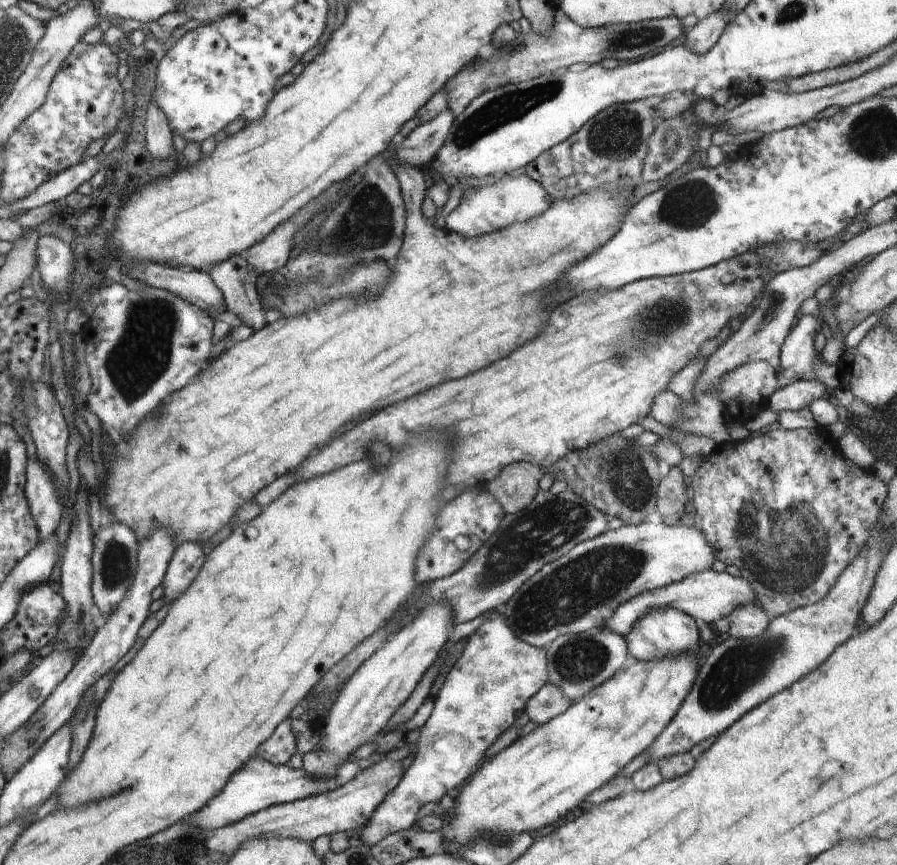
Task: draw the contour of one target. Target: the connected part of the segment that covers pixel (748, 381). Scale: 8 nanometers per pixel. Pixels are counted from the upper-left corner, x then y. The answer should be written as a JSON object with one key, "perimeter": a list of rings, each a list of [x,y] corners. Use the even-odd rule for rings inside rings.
{"perimeter":[[[752,361],[744,364],[742,368],[726,374],[720,380],[716,394],[718,394],[718,400],[724,404],[724,420],[728,424],[741,422],[744,425],[768,408],[769,398],[778,388],[775,372],[776,370],[768,362]]]}

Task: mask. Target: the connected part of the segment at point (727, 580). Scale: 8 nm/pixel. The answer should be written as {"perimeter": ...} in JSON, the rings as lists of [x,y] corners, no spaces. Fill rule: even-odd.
{"perimeter":[[[712,569],[700,570],[690,576],[686,576],[680,582],[674,582],[670,586],[664,586],[656,590],[644,592],[631,598],[628,602],[621,604],[614,611],[614,614],[606,620],[601,630],[616,632],[618,636],[626,636],[632,626],[650,610],[660,610],[660,608],[674,608],[684,614],[689,614],[696,622],[713,624],[716,620],[726,617],[732,610],[740,606],[746,606],[750,602],[756,601],[756,595],[752,586],[742,577],[733,577],[726,572],[716,572]]]}

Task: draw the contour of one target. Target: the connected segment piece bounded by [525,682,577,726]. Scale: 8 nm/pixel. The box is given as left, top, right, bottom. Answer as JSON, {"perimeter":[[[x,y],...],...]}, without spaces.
{"perimeter":[[[547,682],[528,700],[525,711],[530,721],[542,726],[555,716],[564,714],[572,704],[576,704],[576,701],[568,700],[564,696],[564,692],[560,692],[558,686],[554,686],[552,682]]]}

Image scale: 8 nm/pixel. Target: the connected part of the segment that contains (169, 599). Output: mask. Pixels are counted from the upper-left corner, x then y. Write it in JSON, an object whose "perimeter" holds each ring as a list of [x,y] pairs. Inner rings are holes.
{"perimeter":[[[184,542],[175,548],[164,580],[161,583],[164,588],[163,599],[166,603],[173,603],[180,594],[188,590],[188,586],[194,582],[198,572],[205,561],[204,550],[201,544]]]}

